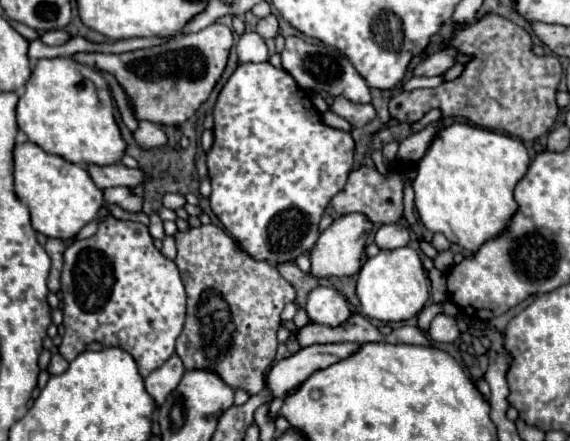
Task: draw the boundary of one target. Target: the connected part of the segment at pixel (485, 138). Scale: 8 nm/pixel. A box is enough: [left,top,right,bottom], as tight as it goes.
[412,122,530,252]

